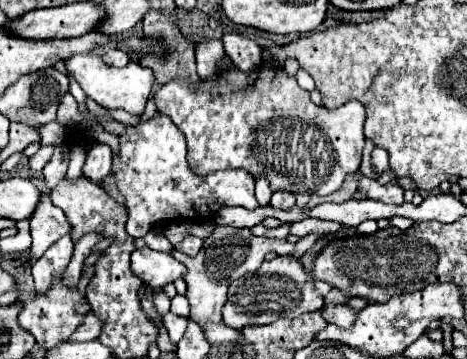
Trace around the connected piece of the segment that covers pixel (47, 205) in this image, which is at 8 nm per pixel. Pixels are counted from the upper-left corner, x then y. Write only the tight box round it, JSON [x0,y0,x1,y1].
[23,194,71,270]

